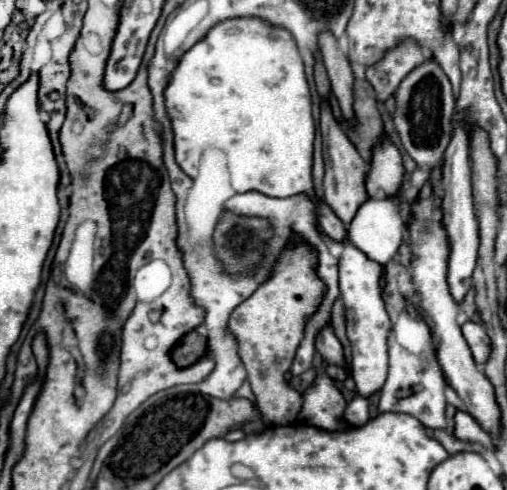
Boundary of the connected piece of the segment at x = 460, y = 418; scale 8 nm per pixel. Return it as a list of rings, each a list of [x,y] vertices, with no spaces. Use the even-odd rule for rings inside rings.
[[[457,412],[455,414],[455,426],[453,426],[453,436],[457,440],[465,440],[465,442],[475,442],[481,444],[483,448],[491,450],[491,438],[489,434],[475,422],[475,418],[467,412]]]

